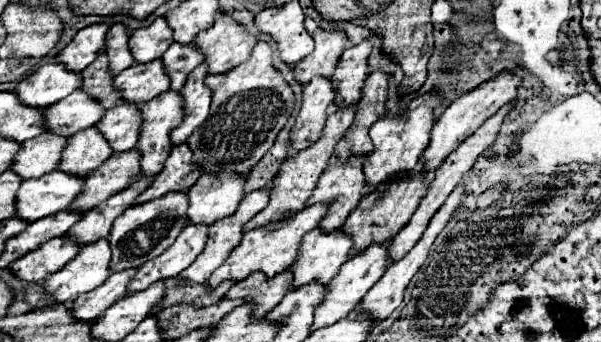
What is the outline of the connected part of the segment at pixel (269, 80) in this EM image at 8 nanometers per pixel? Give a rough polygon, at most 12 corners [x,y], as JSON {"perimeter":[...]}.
{"perimeter":[[258,42],[206,76],[208,120],[186,140],[204,174],[248,174],[294,92]]}

